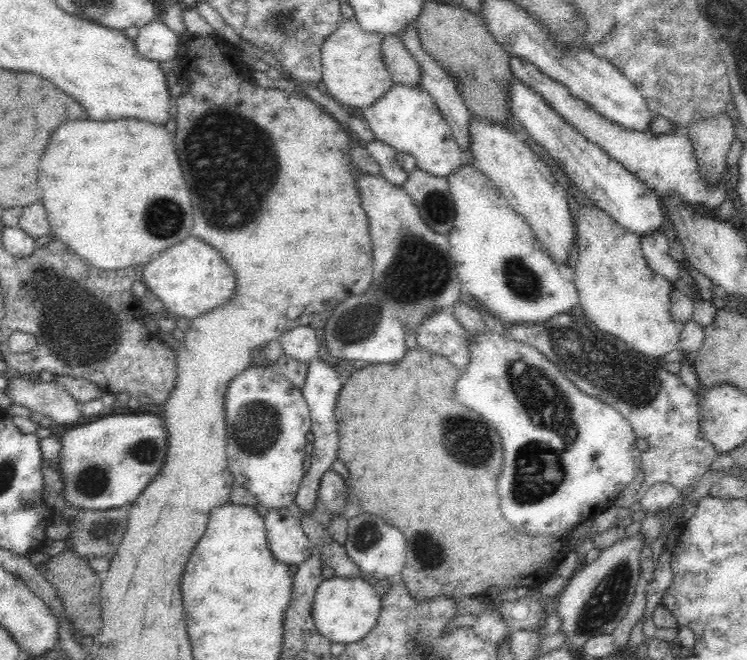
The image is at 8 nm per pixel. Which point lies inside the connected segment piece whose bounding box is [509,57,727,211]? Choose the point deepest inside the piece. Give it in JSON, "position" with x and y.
{"position":[665,163]}

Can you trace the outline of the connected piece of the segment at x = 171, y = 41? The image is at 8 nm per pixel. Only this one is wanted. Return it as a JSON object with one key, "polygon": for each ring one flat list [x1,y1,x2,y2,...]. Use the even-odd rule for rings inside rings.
{"polygon":[[152,20,138,31,133,41,136,53,146,60,160,62,170,60,178,53,182,39,162,21]]}

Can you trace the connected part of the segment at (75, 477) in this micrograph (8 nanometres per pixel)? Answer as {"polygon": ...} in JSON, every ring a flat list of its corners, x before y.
{"polygon":[[142,413,118,414,92,420,88,424,72,427,61,437,58,453,57,470,63,484,65,504,74,510,108,510,128,507,144,490,144,487,158,474,164,464,167,449,167,434,161,417,154,414]]}

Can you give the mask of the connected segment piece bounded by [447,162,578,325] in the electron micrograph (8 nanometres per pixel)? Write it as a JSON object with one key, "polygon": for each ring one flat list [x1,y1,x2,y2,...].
{"polygon":[[462,162,455,171,452,171,447,176,447,183,454,199,455,204,455,220,452,230,448,232,450,246,450,257,454,260,455,268,461,285,466,287,470,294,484,303,484,307,488,307,492,310,492,313,500,319,503,324,542,324,544,320,550,320,552,316,560,315,563,313,569,313,568,310,572,310,578,306,578,292,573,282,566,282,563,280,557,266,552,265,551,258,547,256,547,252,544,251,542,245,538,242,538,239,534,236,531,226,520,216,512,205,508,203,508,199,504,198,504,195,496,188,496,185,482,172,479,171,472,163]]}

